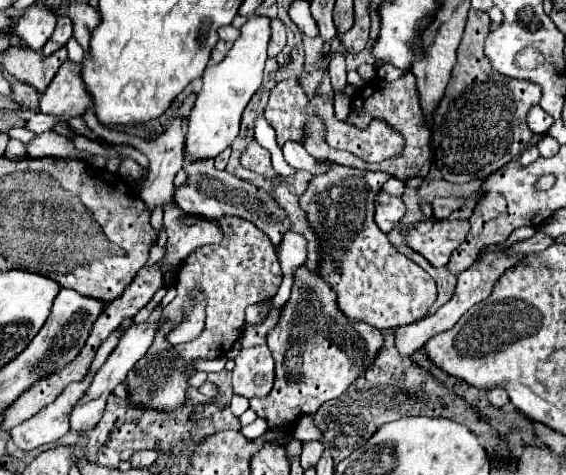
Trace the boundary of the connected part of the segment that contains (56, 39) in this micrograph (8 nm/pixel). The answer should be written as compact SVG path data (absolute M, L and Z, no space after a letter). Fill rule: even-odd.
M58 17L56 29L54 29L52 37L46 41L46 49L42 47L42 51L46 51L46 55L50 55L50 53L54 53L56 49L64 47L70 37L72 37L72 23L70 23L70 19L68 19L68 17Z

